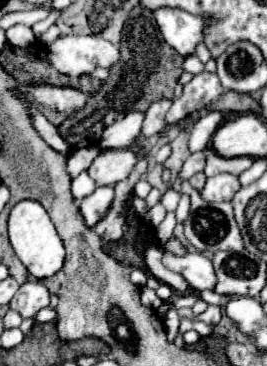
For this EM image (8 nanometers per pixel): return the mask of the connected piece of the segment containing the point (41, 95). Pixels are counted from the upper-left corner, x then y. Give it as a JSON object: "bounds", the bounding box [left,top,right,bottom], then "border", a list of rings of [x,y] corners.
{"bounds":[28,85,88,127],"border":[[[32,85],[28,87],[28,95],[34,107],[38,107],[38,111],[42,111],[42,115],[46,115],[46,119],[56,127],[80,111],[88,99],[88,95],[78,89],[52,85]]]}

